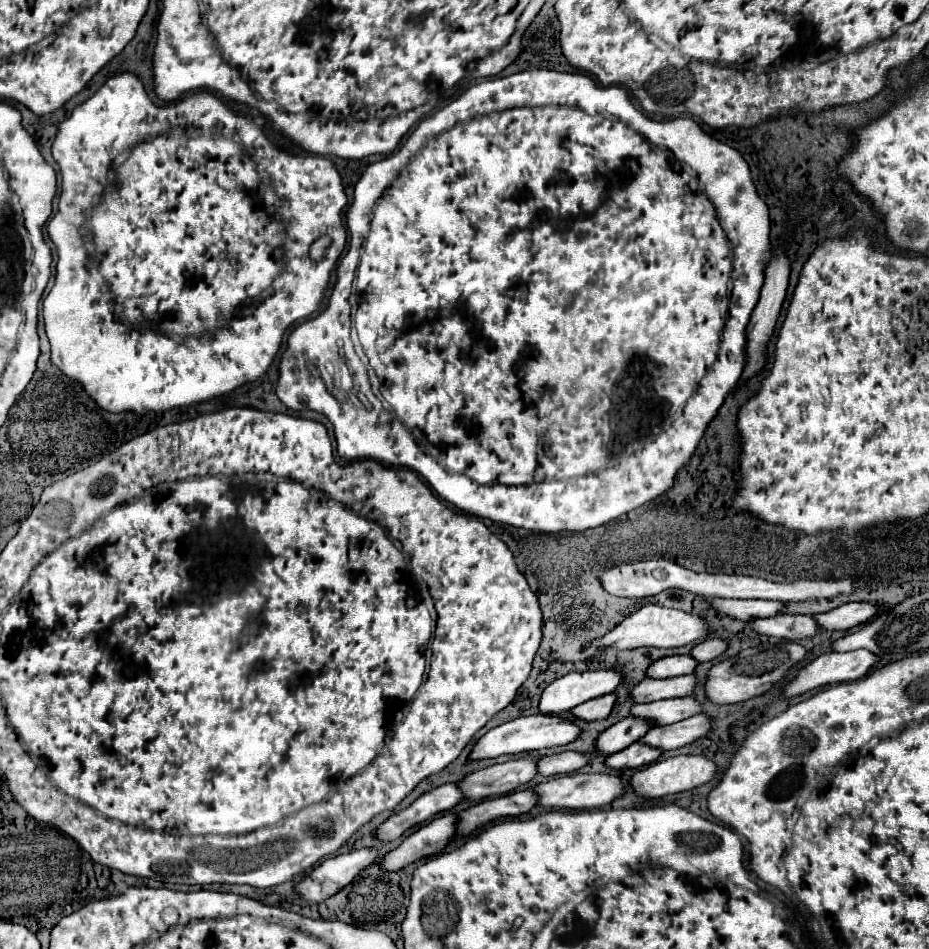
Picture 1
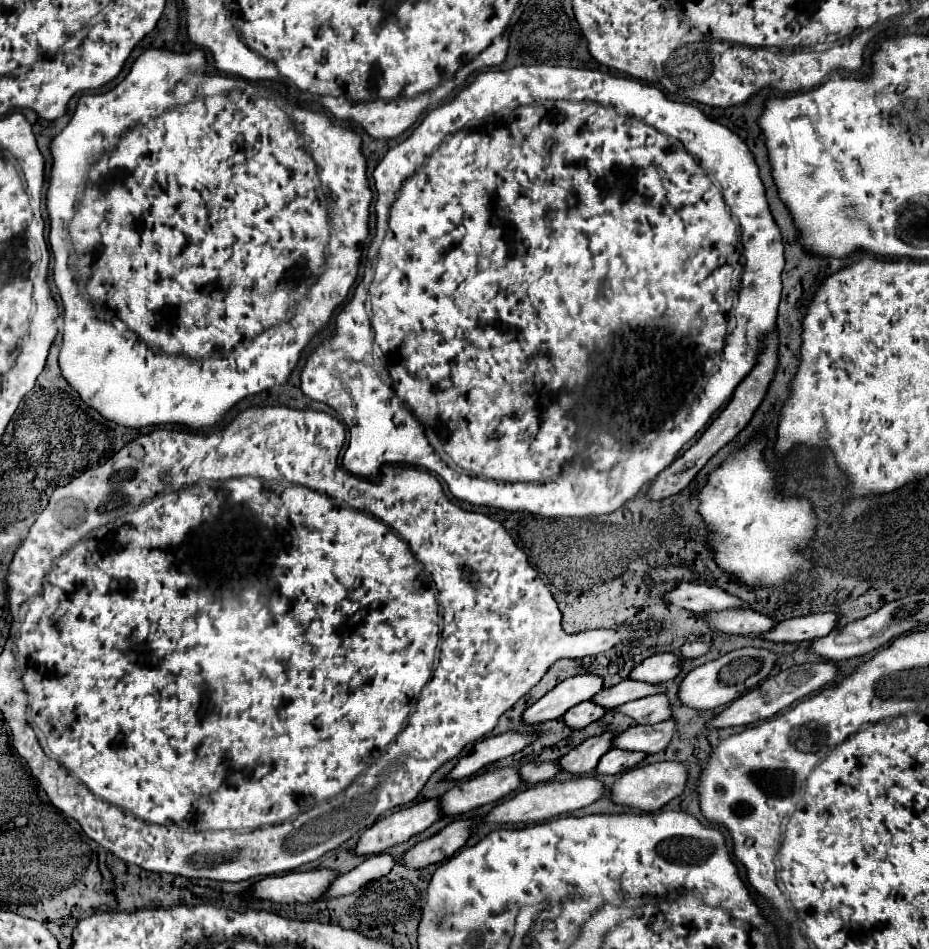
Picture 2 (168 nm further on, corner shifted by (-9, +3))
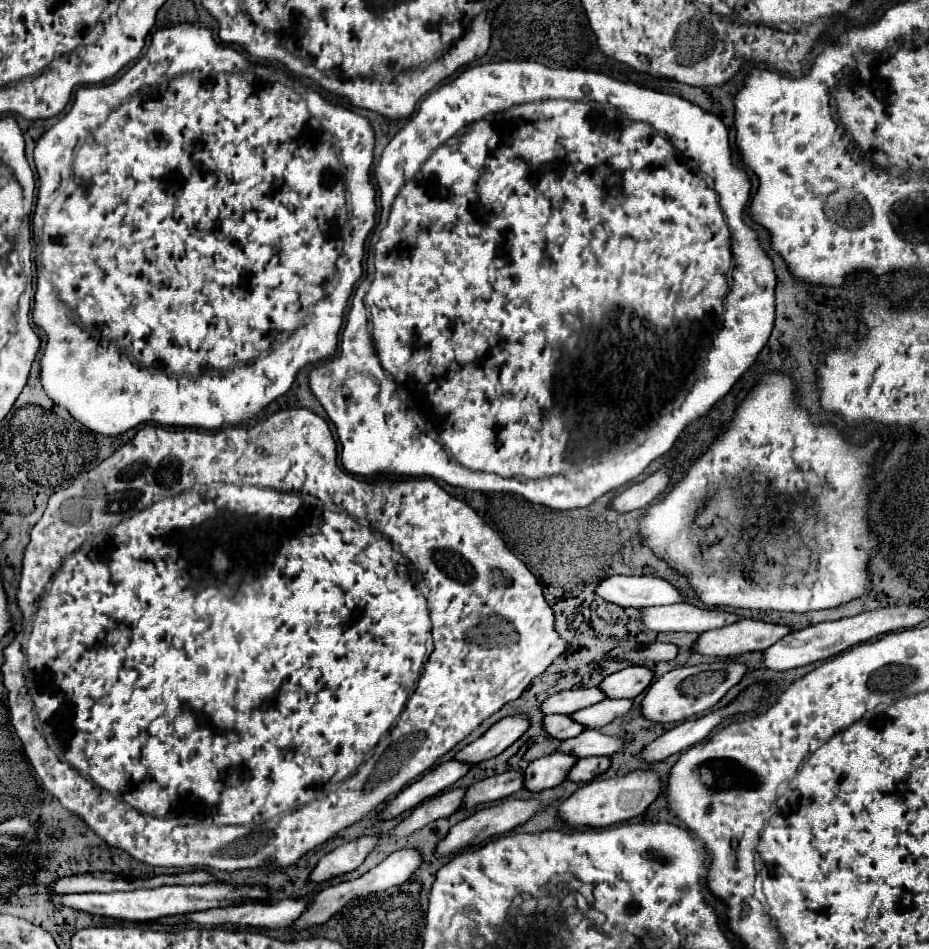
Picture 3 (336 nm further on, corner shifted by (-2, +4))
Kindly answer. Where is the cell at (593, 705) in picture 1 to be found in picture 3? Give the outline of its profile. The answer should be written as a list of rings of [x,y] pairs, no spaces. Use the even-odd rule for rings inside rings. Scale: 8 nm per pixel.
[[[548,714],[548,716],[544,716],[542,724],[544,724],[544,730],[558,740],[576,738],[586,728],[586,726],[580,726],[580,722],[572,720],[572,716],[568,716],[568,714]]]

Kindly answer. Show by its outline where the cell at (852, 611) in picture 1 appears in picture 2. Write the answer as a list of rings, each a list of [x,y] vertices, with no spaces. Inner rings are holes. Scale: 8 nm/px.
[[[817,613],[817,615],[807,615],[807,617],[785,619],[781,623],[775,623],[771,631],[765,631],[761,635],[751,635],[751,637],[759,637],[765,641],[773,641],[773,643],[813,641],[817,637],[829,635],[837,619],[839,617],[835,613]]]

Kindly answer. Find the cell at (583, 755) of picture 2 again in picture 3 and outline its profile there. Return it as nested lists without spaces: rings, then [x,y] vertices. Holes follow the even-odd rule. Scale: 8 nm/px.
[[[552,752],[546,758],[540,758],[536,762],[532,762],[526,770],[524,770],[524,780],[526,780],[526,788],[532,792],[544,790],[544,788],[554,788],[558,784],[562,784],[568,778],[570,768],[574,766],[578,758],[574,754],[568,752]]]

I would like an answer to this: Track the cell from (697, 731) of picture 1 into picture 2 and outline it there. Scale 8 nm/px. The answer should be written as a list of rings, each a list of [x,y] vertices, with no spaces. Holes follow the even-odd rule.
[[[671,719],[663,723],[655,723],[655,725],[635,725],[627,731],[615,733],[613,747],[623,751],[659,753],[667,747],[675,731],[677,731],[677,723]]]

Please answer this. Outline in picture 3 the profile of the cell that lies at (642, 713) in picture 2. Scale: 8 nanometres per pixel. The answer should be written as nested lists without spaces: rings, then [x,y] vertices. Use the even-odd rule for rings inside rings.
[[[606,698],[604,702],[598,702],[596,706],[588,706],[586,710],[578,710],[572,714],[574,720],[588,728],[600,728],[612,722],[618,716],[624,716],[632,710],[632,700],[612,700]]]

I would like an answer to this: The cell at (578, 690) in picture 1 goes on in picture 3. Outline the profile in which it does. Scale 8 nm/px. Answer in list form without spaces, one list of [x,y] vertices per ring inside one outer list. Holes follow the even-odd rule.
[[[514,714],[514,716],[502,718],[494,726],[490,726],[486,734],[482,734],[478,740],[474,740],[464,750],[460,750],[456,754],[456,760],[468,762],[468,764],[478,764],[492,756],[498,756],[512,742],[516,742],[516,738],[520,738],[524,734],[524,730],[528,730],[528,724],[530,724],[530,720],[524,714]]]

